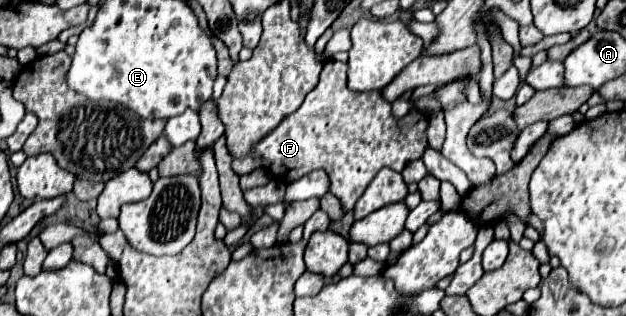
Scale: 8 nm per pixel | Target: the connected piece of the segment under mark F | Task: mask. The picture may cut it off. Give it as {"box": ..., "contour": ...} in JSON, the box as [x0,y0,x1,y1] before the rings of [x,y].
{"box":[231,59,429,213],"contour":[[[329,59],[323,67],[319,85],[305,97],[303,105],[263,137],[247,157],[237,159],[231,155],[231,167],[239,177],[255,169],[267,169],[283,183],[293,183],[309,171],[323,169],[331,183],[329,193],[341,201],[343,213],[347,213],[379,169],[389,167],[401,173],[411,161],[423,157],[429,147],[427,125],[427,115],[421,111],[411,111],[395,119],[391,115],[391,103],[383,99],[381,91],[351,91],[347,87],[347,63]]]}

